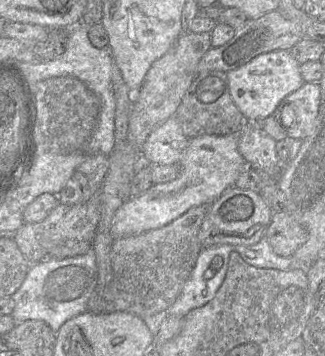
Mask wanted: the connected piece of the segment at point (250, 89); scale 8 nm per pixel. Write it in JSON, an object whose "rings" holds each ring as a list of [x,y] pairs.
{"rings":[[[289,50],[262,53],[226,74],[230,96],[239,111],[249,121],[271,116],[282,99],[304,84],[300,64],[293,58]]]}

